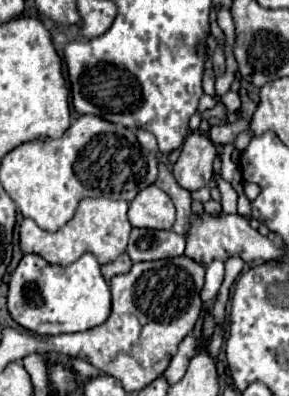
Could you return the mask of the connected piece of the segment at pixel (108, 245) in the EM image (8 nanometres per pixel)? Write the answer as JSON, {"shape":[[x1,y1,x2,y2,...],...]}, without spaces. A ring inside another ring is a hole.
{"shape":[[103,196,101,198,85,198,83,202,79,202,79,208,77,208,73,220,67,222,67,226,63,226,57,232,45,232,29,218,25,218,19,228,21,250,25,254,35,252,35,254,43,256,47,262,59,264,59,266,73,264,87,252,97,256,99,264,109,264,119,254,125,252,129,234,131,234,131,224,127,220,127,202,111,200,111,198,103,198]]}

